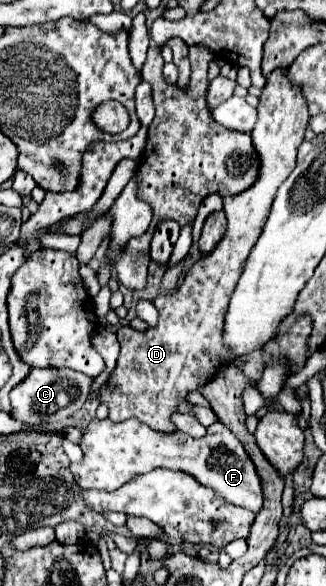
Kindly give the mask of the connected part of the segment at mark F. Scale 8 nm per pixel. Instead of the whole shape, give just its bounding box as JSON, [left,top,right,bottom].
[69,418,263,512]

